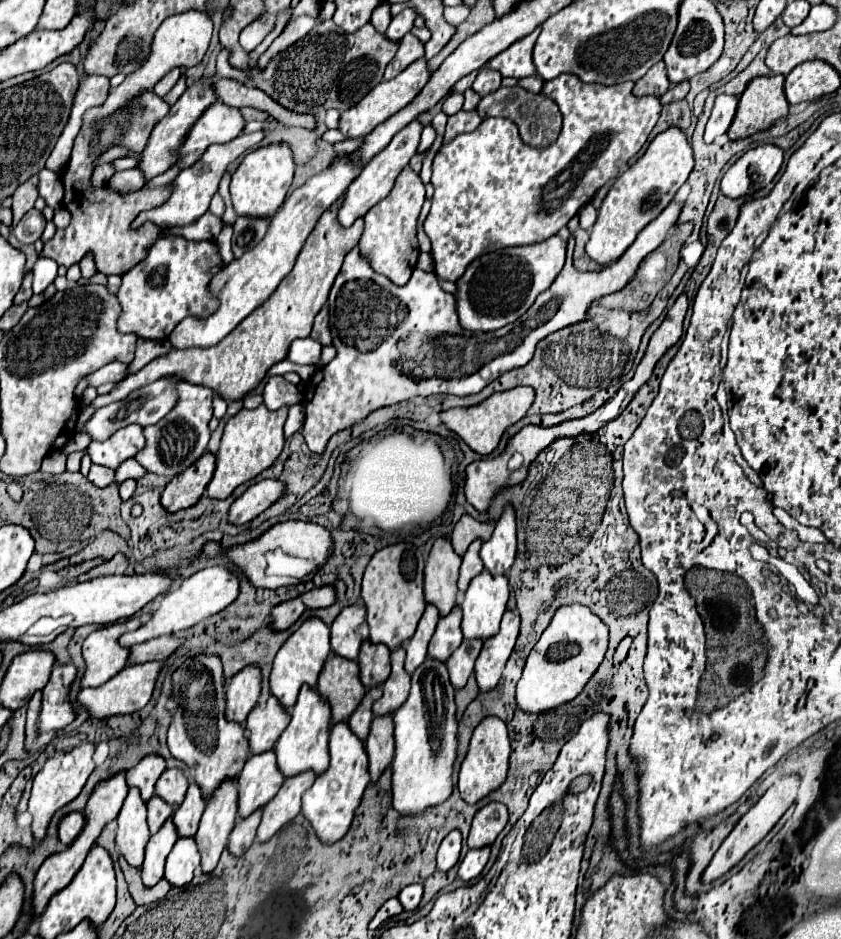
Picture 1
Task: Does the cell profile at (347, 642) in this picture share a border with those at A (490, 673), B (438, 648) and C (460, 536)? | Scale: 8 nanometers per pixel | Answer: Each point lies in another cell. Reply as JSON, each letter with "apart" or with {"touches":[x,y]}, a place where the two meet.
{"A":"apart","B":"apart","C":"apart"}

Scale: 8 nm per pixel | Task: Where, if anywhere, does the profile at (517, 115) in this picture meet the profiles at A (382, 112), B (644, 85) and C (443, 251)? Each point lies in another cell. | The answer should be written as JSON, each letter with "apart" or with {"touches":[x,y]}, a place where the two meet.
{"A":"apart","B":"apart","C":{"touches":[518,127]}}

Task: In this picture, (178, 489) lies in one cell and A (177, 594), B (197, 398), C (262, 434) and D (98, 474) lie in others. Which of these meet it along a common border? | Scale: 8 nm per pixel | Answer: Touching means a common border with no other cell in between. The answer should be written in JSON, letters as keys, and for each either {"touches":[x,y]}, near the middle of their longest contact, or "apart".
{"A":"apart","B":{"touches":[187,468]},"C":{"touches":[212,473]},"D":"apart"}

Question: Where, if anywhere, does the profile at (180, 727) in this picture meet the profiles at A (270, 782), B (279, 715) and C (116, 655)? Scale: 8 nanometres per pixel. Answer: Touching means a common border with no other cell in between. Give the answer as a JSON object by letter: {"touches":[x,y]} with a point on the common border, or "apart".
{"A":{"touches":[242,767]},"B":{"touches":[246,737]},"C":"apart"}

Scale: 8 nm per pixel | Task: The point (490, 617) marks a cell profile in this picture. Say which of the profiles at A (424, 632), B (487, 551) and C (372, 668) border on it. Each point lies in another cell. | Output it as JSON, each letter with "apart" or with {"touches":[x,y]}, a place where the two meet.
{"A":"apart","B":{"touches":[493,575]},"C":"apart"}

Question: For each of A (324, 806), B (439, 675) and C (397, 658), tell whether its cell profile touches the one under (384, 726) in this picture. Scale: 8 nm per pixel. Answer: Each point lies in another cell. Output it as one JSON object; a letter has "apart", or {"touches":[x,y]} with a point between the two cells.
{"A":{"touches":[367,761]},"B":{"touches":[393,739]},"C":{"touches":[383,715]}}

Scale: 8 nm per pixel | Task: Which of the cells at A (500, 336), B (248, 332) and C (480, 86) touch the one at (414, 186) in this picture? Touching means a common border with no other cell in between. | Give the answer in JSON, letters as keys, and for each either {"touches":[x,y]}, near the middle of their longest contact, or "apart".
{"A":{"touches":[381,273]},"B":{"touches":[362,231]},"C":"apart"}

